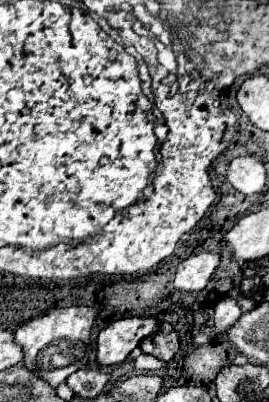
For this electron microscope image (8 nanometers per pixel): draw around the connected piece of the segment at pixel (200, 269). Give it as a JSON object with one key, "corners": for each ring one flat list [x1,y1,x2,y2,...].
{"corners":[[208,253,192,255,184,263,180,263,174,275,174,287,178,291,194,293,204,289,204,259,208,259]]}

